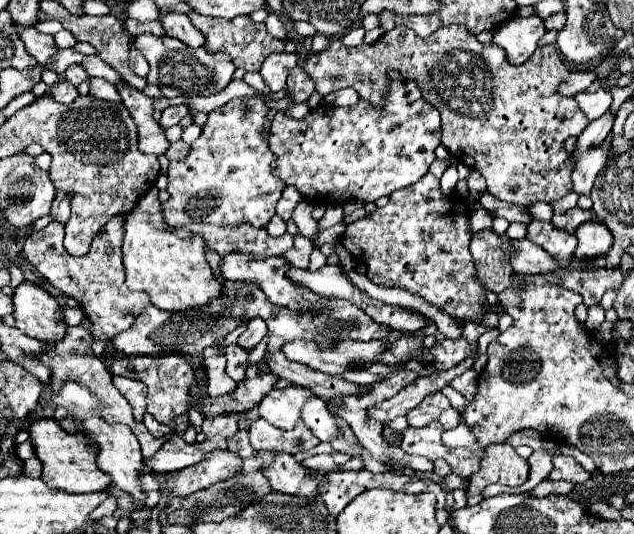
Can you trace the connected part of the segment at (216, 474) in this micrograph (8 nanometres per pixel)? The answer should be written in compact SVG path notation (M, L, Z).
M215 449L215 451L207 453L207 457L205 457L201 463L191 465L191 467L185 467L185 469L181 469L181 471L173 471L173 473L167 473L167 475L157 475L157 477L155 477L155 473L145 475L145 477L139 477L141 489L143 489L145 495L147 495L147 503L137 501L137 499L133 499L133 497L131 497L131 501L137 505L137 509L145 509L145 507L151 509L153 505L159 503L159 491L165 489L165 487L171 491L171 495L187 497L189 493L195 493L195 491L199 491L199 489L207 489L209 485L215 485L217 481L225 481L225 479L233 477L237 471L241 471L241 465L243 465L243 459L241 459L237 453L233 453L231 449Z

